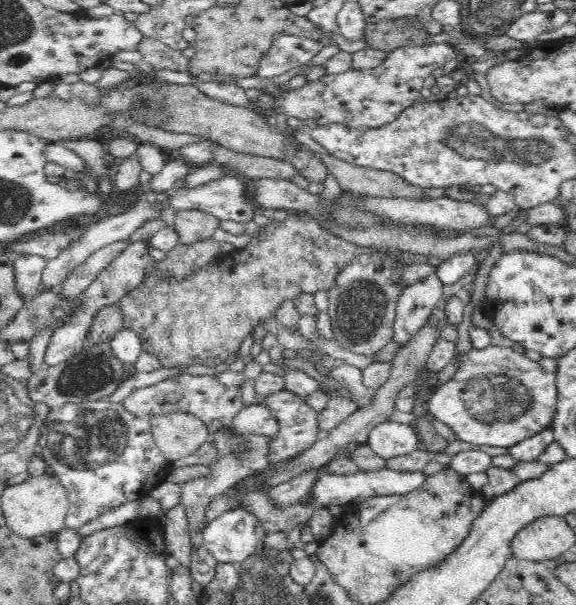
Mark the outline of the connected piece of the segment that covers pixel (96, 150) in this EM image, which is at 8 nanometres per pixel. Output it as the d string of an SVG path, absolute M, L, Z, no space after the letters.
M100 137L65 140L63 146L85 161L86 167L96 179L101 195L111 192L114 169L106 166L105 142Z

